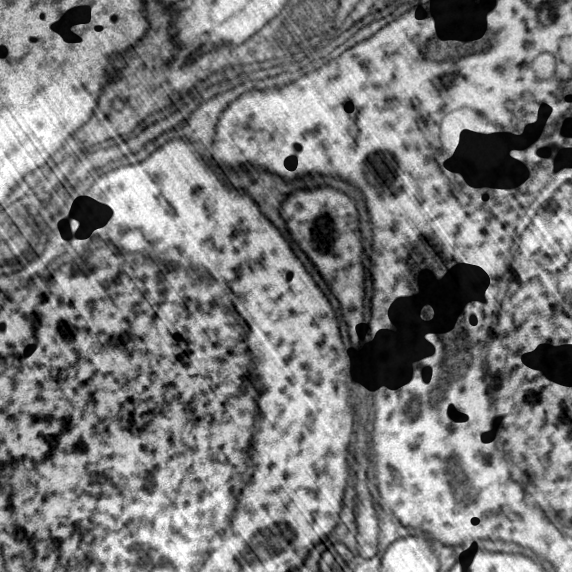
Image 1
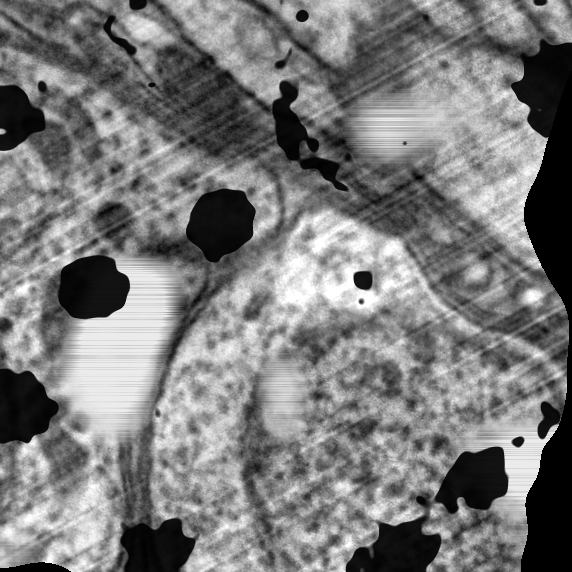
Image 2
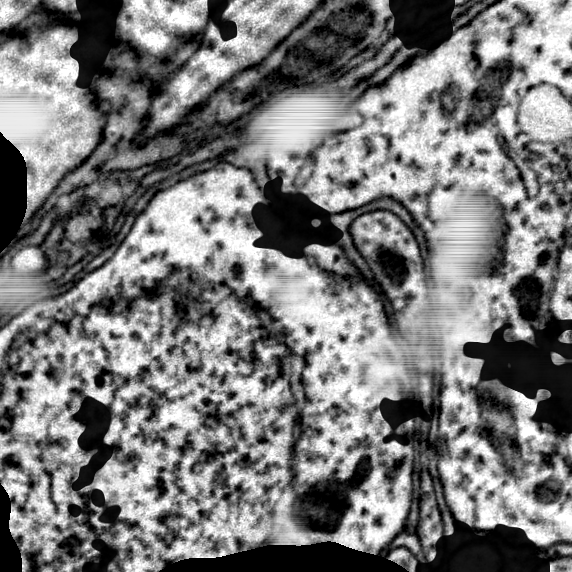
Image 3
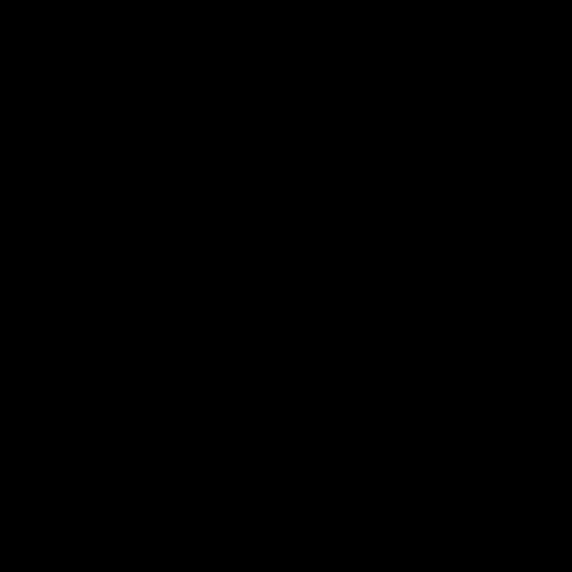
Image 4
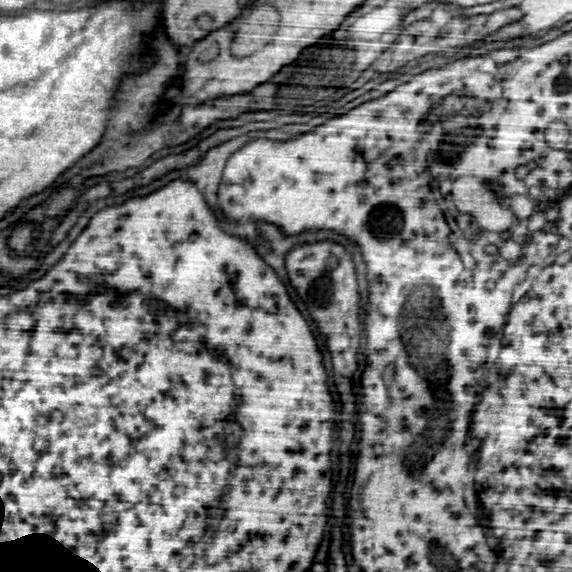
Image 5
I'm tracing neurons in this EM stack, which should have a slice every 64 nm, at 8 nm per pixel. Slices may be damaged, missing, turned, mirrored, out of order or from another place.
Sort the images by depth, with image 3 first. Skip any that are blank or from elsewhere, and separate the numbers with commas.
3, 2, 5, 1

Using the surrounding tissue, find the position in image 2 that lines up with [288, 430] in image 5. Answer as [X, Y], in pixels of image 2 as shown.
[195, 438]

